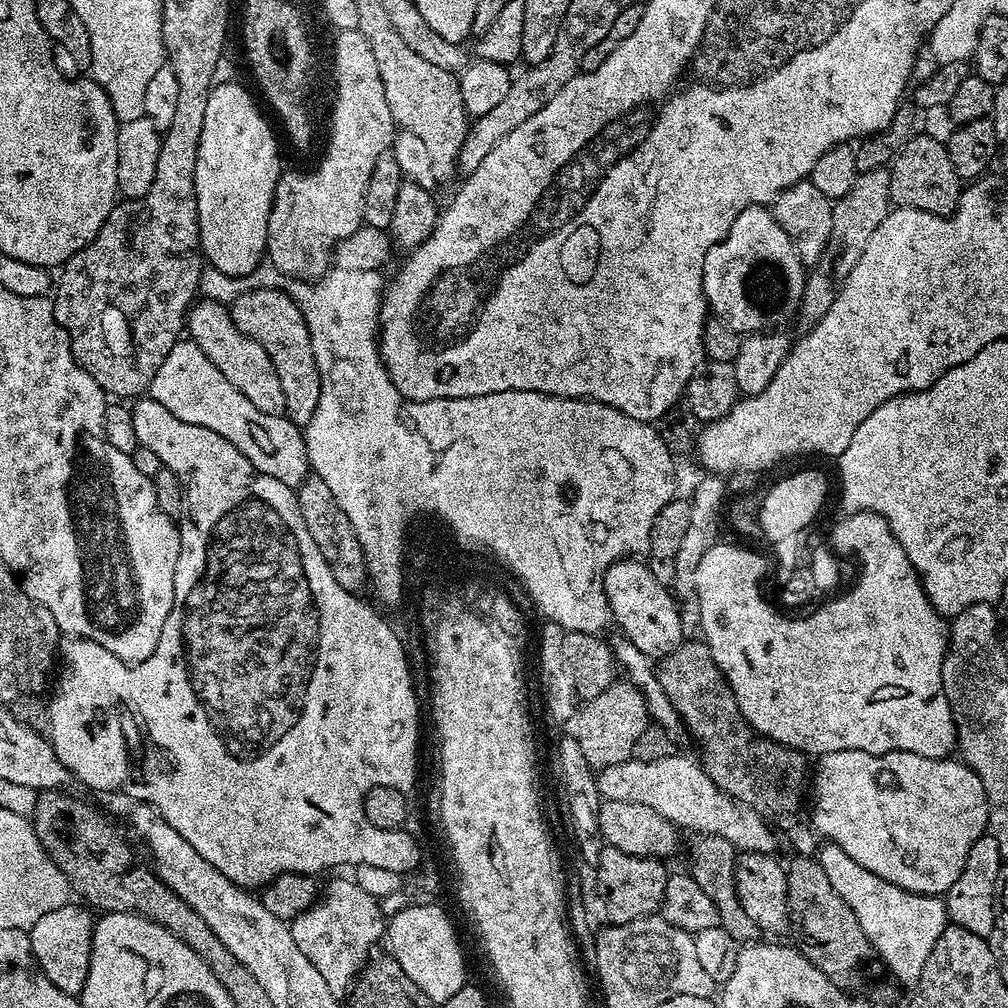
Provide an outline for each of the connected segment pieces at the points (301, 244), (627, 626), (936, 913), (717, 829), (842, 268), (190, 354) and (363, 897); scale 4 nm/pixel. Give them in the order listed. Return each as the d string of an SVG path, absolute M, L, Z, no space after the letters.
M359 28L337 31L335 35L336 101L332 104L328 149L313 172L285 171L281 175L268 223L266 256L271 265L285 277L309 282L329 271L336 245L364 224L370 176L378 158L393 147L398 133L370 42Z
M621 558L611 564L604 575L604 589L607 592L611 619L619 631L642 654L653 658L668 656L685 641L682 634L678 600L671 596L669 585L658 582L651 567L640 558Z
M825 843L819 849L818 859L822 870L826 870L826 878L830 878L830 886L834 886L850 910L854 910L858 926L862 926L872 949L884 961L891 979L897 985L915 986L922 974L922 966L926 966L926 958L930 958L930 950L934 950L934 942L942 938L950 923L947 903L940 896L907 892L878 878L878 874L866 870L866 866L858 866L846 850L834 843Z
M677 754L654 762L631 759L614 766L599 769L596 785L604 800L614 802L634 802L650 806L662 814L677 829L693 828L696 834L717 836L730 842L741 853L775 853L776 836L765 817L741 800L726 794L709 778L703 763Z
M887 167L875 168L869 172L861 172L854 182L853 189L845 197L835 201L832 206L834 226L830 232L828 252L831 253L833 264L828 268L828 276L820 276L817 280L809 279L804 290L802 316L817 322L834 306L834 298L838 291L837 282L854 270L854 266L862 258L866 246L870 246L870 238L874 238L874 230L882 226L890 211L890 178Z
M181 338L166 354L166 362L158 366L158 374L150 382L147 395L154 402L162 402L174 418L182 418L182 422L190 422L194 426L202 426L206 430L214 430L226 442L230 442L248 459L257 472L270 478L278 478L287 488L299 488L310 474L308 451L304 441L301 425L288 419L287 415L266 414L246 398L206 358L200 347L190 338Z
M348 878L326 884L322 899L311 910L291 921L290 927L294 942L298 942L298 950L302 950L302 954L314 962L314 970L326 978L326 986L340 994L351 989L356 977L373 955L372 947L385 939L386 917L381 901L366 894L366 890L362 890L355 879Z

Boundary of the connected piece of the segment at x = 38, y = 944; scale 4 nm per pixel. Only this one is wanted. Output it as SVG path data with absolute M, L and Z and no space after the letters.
M69 902L50 914L43 915L30 931L32 937L32 959L36 961L44 976L58 986L58 990L79 994L84 989L88 973L88 959L92 956L92 930L94 916L83 903Z

